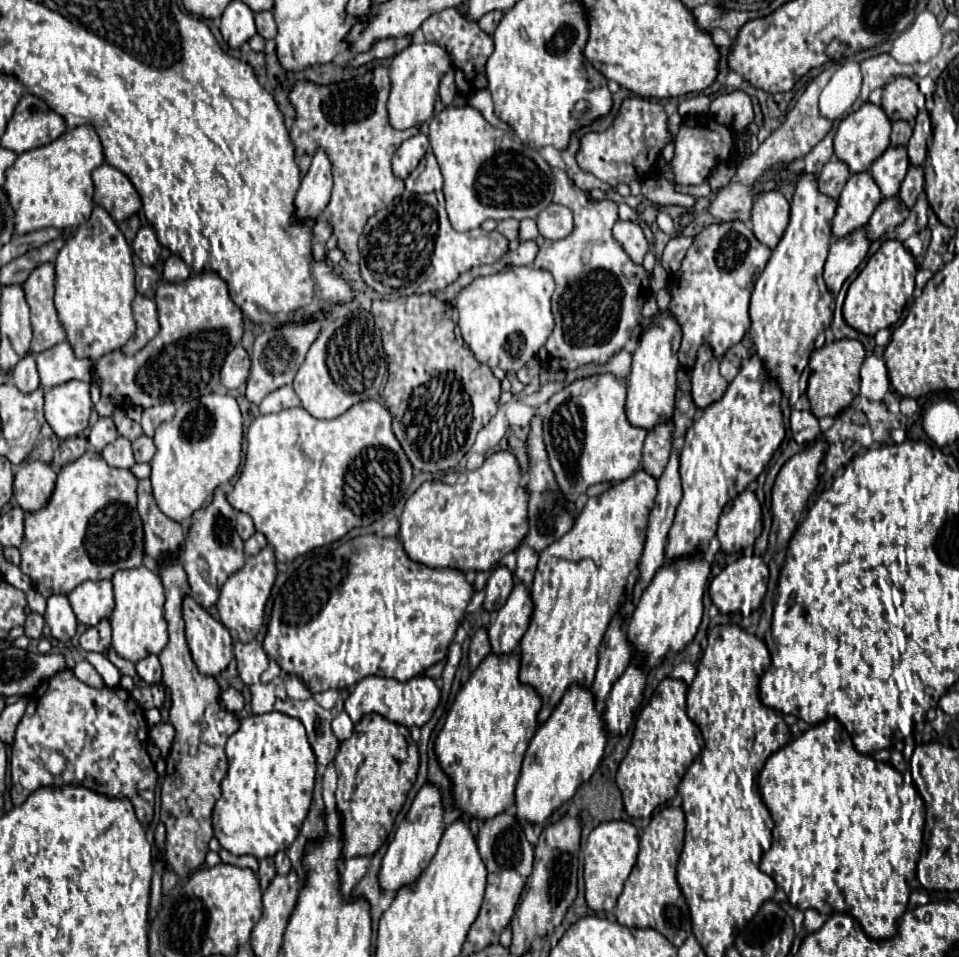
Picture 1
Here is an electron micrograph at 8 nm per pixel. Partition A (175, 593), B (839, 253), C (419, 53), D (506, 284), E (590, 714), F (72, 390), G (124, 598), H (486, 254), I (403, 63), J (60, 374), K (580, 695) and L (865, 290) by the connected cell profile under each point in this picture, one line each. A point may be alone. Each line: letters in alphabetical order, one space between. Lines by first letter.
A
B
C I
D
E K
F
G
H
J
L

